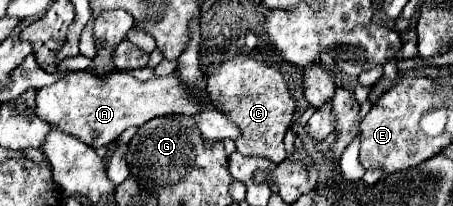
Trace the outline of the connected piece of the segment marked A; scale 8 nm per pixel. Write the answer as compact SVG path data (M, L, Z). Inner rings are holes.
M70 70L52 86L36 90L34 112L48 124L58 126L62 132L82 140L92 148L98 148L114 142L130 126L142 126L144 122L166 114L190 116L198 112L200 106L202 104L198 100L182 96L182 80L178 80L174 74L140 82L128 72L112 72L112 76L102 78L86 70Z

